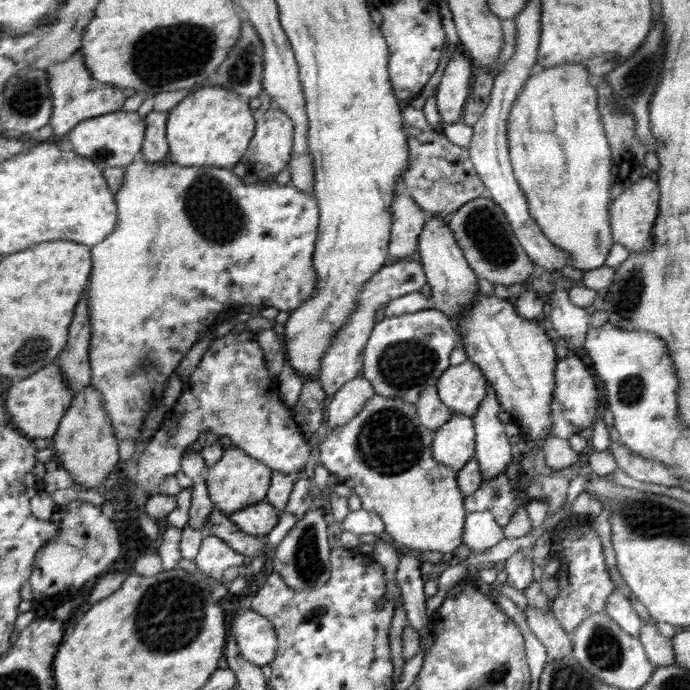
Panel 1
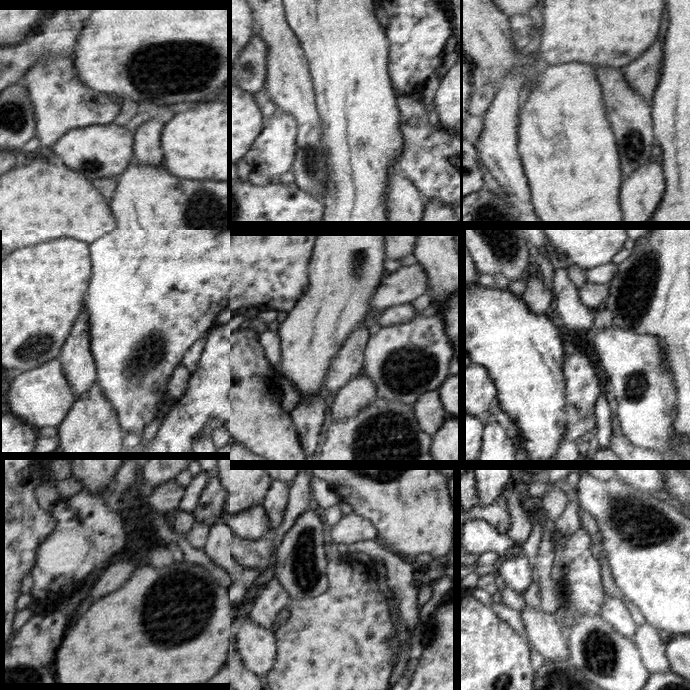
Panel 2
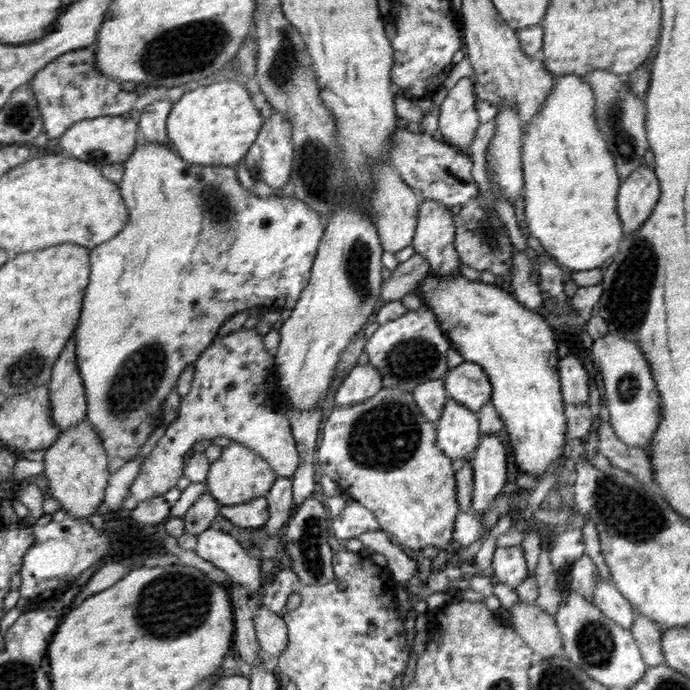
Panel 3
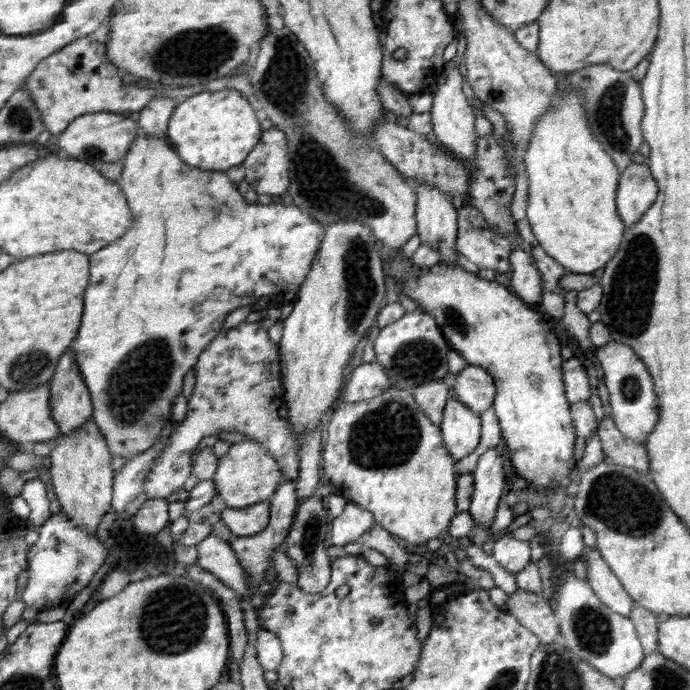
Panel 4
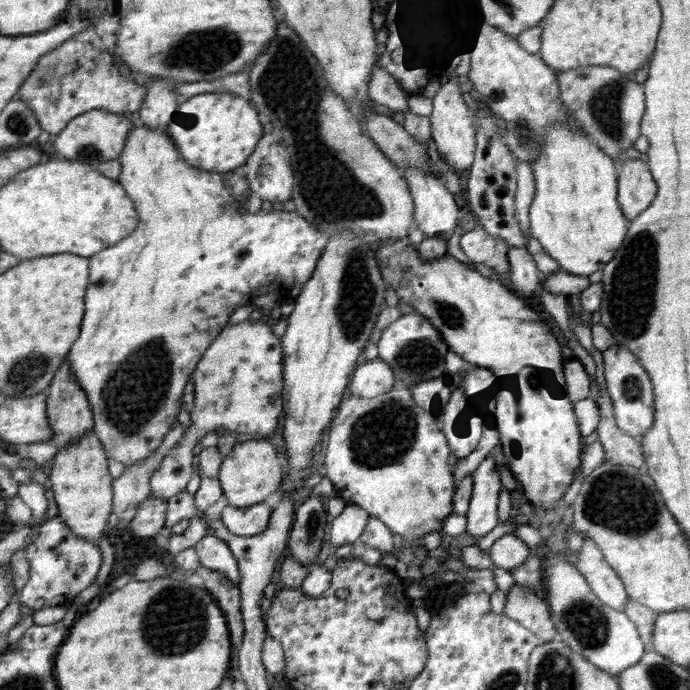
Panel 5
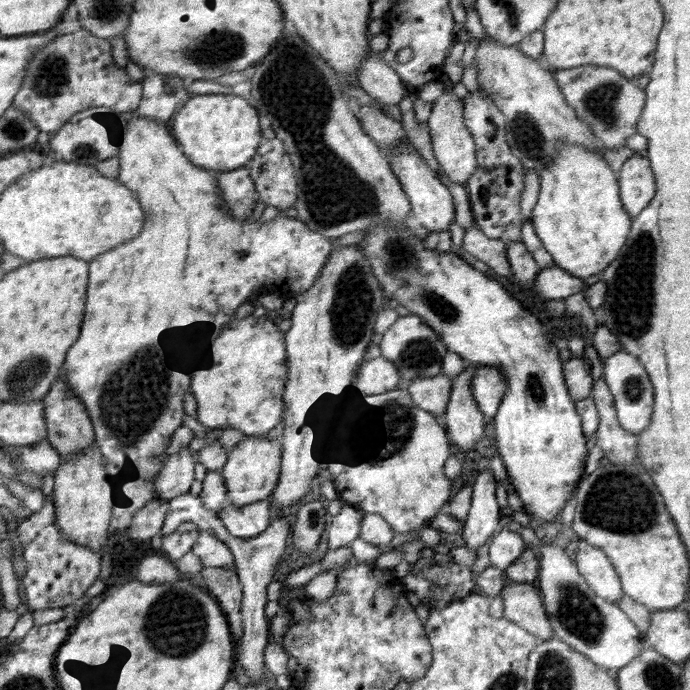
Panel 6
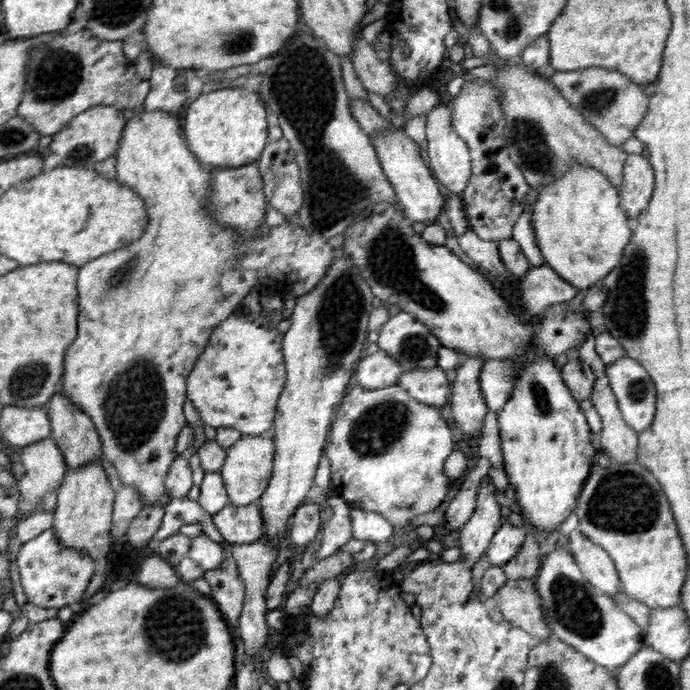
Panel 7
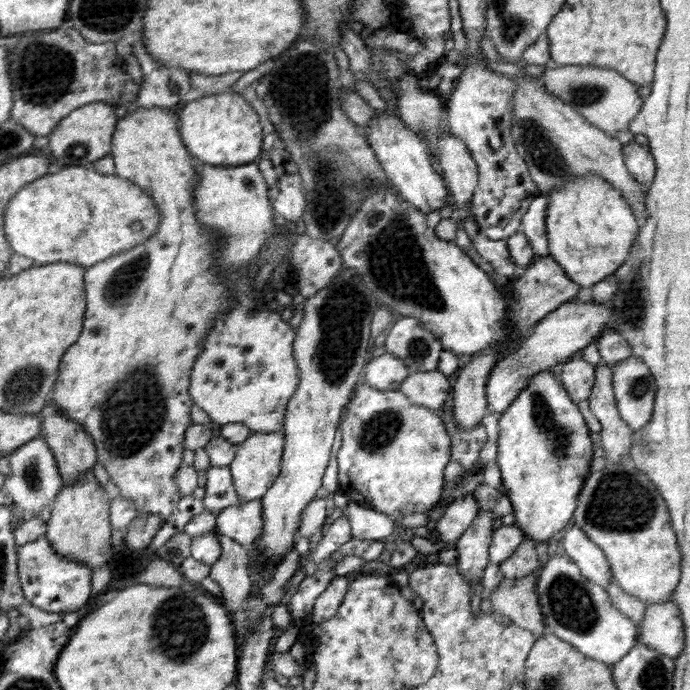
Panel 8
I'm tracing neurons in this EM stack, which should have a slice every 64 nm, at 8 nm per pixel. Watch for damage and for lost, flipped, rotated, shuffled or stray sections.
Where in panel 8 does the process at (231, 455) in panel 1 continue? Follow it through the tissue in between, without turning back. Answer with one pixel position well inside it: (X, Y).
(258, 464)

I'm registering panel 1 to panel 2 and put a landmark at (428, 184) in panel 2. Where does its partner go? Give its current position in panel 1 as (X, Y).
(426, 191)

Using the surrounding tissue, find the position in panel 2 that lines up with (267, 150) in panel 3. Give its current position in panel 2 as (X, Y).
(269, 150)

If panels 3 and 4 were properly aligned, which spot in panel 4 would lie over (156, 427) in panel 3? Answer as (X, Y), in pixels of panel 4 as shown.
(162, 420)

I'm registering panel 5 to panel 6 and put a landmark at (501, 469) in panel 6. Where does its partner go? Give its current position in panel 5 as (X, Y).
(501, 469)

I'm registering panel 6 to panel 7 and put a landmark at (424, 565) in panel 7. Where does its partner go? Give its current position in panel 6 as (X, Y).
(426, 565)

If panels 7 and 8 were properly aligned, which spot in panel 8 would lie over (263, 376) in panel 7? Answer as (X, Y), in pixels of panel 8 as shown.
(270, 374)

